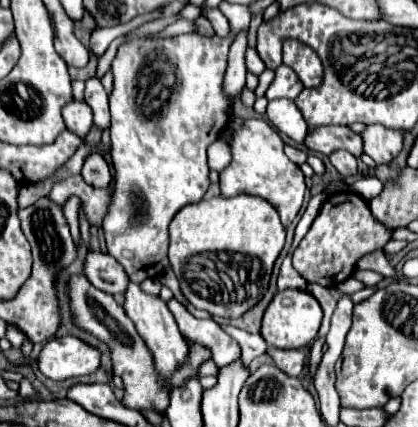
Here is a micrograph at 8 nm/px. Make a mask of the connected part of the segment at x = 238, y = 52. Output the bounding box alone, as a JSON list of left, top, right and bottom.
[224,33,246,97]

